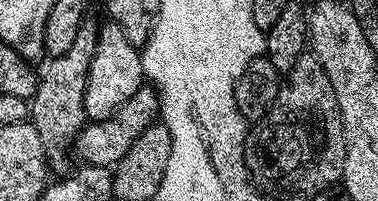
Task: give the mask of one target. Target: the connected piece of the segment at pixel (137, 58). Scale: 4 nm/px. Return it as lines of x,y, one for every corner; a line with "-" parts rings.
112,21
100,24
97,32
97,48
91,57
87,89
85,90
85,117
89,121
109,119
143,86
145,74
141,64
141,52
125,39
123,29

